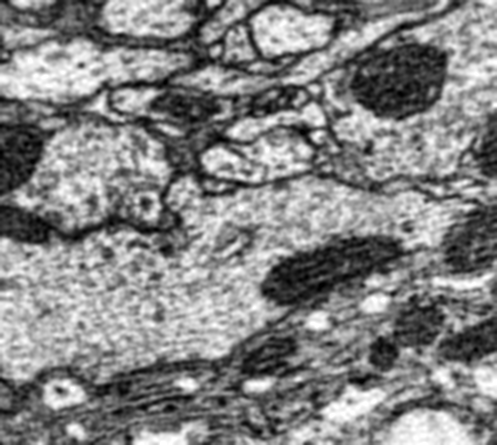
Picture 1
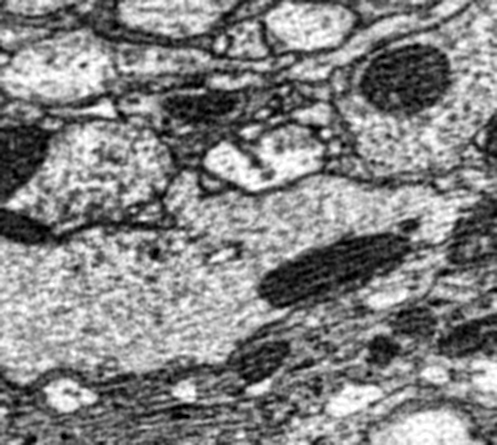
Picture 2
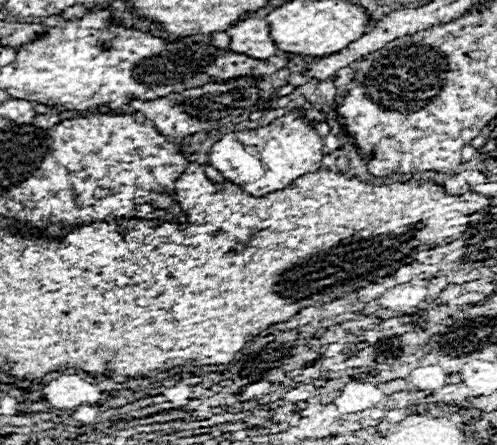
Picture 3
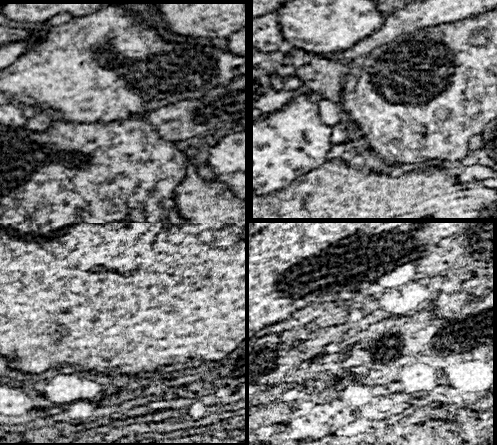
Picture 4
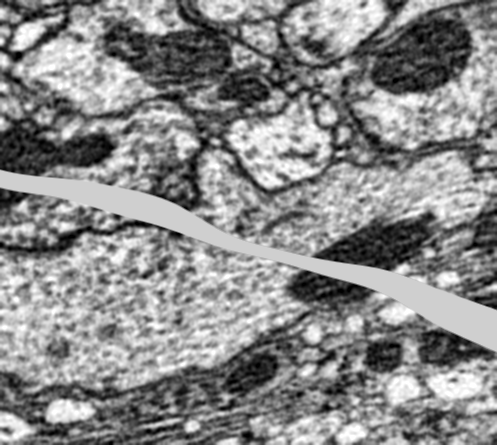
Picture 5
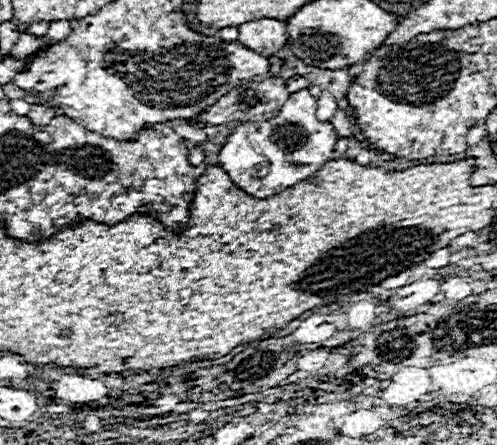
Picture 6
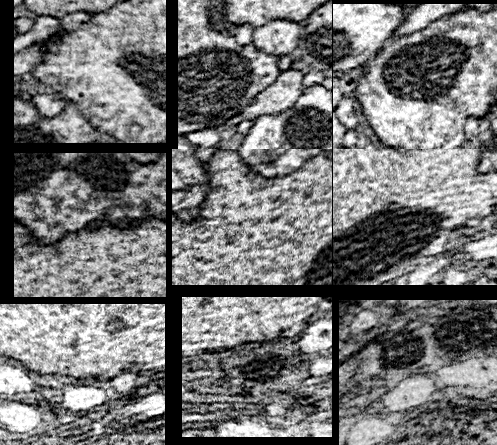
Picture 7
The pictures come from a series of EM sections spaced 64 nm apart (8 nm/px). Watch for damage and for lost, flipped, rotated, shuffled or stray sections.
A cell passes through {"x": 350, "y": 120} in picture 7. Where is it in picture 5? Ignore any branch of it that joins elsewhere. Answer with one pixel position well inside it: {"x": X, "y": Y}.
{"x": 343, "y": 134}

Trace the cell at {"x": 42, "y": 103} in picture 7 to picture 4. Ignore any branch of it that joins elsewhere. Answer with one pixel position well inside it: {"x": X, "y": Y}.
{"x": 40, "y": 124}

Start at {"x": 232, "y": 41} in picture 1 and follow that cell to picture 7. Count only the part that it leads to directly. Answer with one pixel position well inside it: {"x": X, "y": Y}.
{"x": 279, "y": 38}

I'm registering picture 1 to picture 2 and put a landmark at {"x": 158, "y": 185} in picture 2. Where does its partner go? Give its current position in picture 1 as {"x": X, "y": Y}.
{"x": 162, "y": 185}

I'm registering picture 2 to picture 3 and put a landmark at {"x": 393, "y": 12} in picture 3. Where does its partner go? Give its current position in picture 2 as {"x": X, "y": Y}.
{"x": 394, "y": 14}

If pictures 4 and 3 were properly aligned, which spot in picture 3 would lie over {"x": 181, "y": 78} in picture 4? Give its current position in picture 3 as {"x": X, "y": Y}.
{"x": 185, "y": 74}

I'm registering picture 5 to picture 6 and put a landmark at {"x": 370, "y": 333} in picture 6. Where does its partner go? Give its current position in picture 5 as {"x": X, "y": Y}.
{"x": 363, "y": 341}

